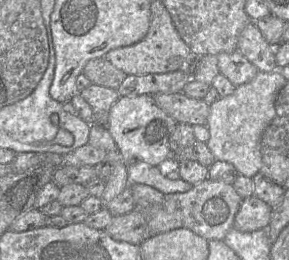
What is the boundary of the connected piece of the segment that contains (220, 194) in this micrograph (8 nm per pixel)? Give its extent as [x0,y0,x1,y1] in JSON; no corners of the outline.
[142,179,242,240]

